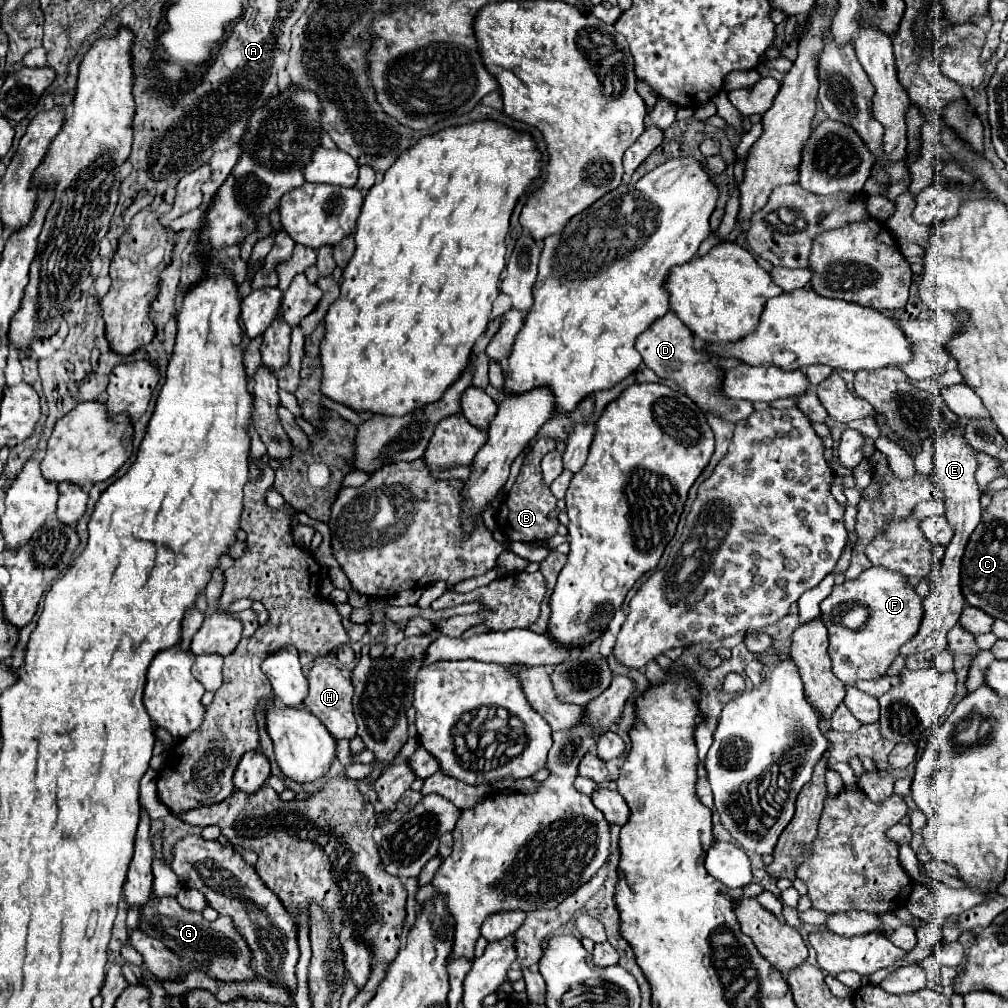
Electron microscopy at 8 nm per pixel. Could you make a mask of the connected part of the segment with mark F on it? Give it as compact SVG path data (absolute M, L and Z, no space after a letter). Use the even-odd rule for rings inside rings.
M871 566L855 580L845 580L843 584L833 586L833 592L821 602L821 622L829 630L829 656L833 660L835 676L847 686L857 680L881 678L897 658L899 648L917 634L921 614L923 600L915 590L907 588L901 572ZM855 606L863 606L869 612L859 630L851 630L841 624L841 618Z

